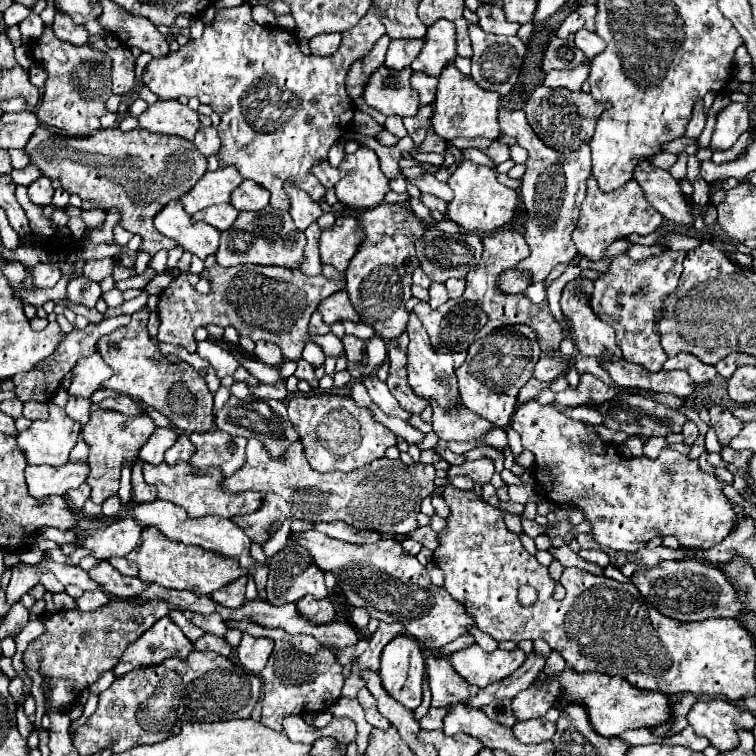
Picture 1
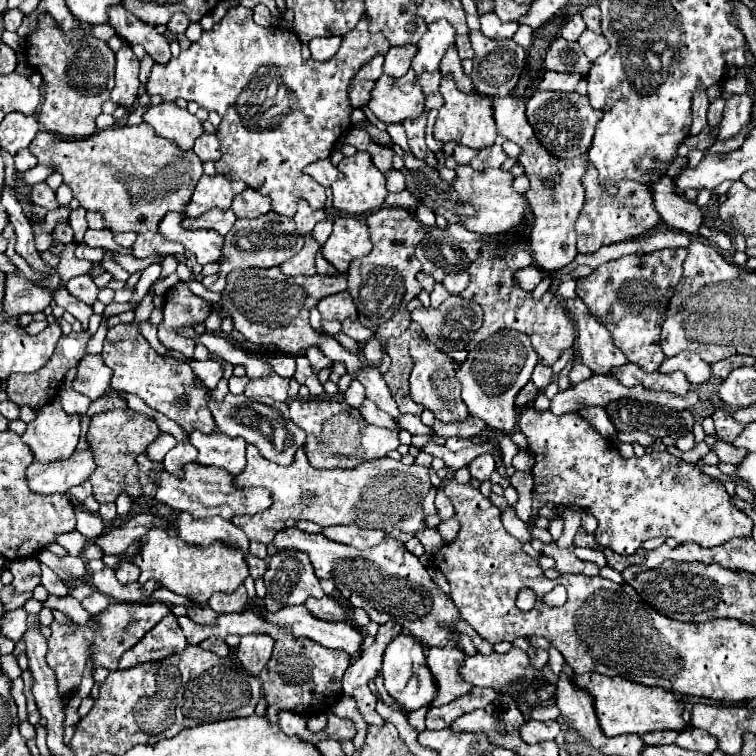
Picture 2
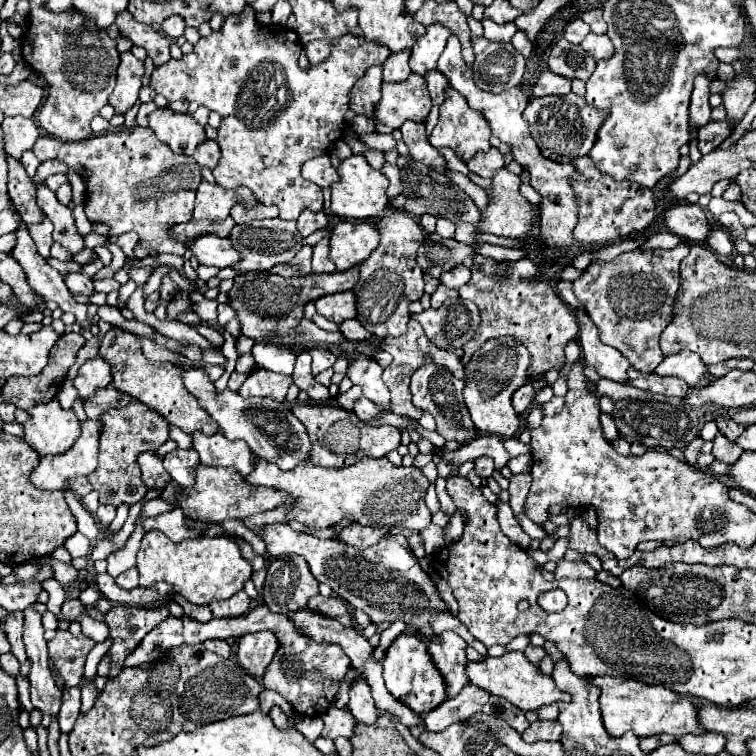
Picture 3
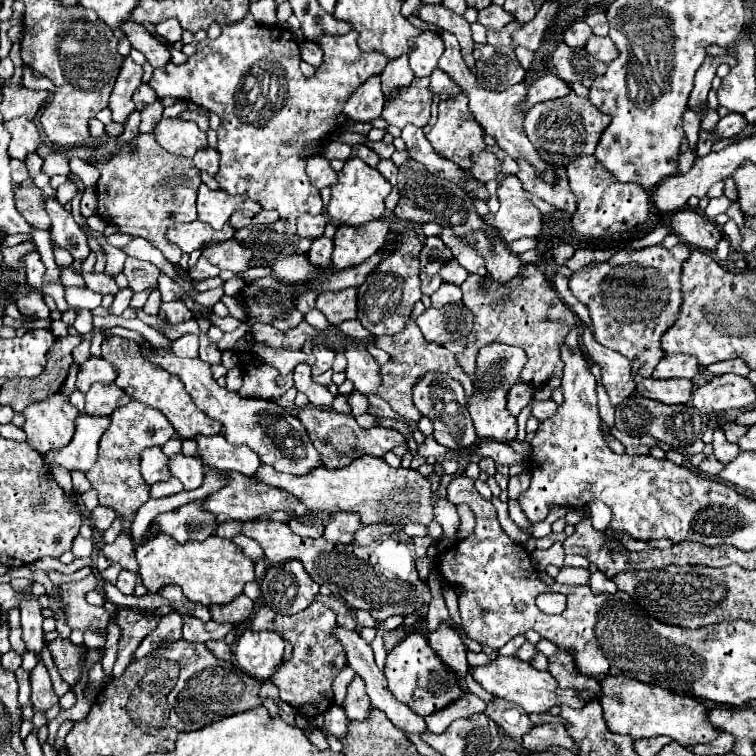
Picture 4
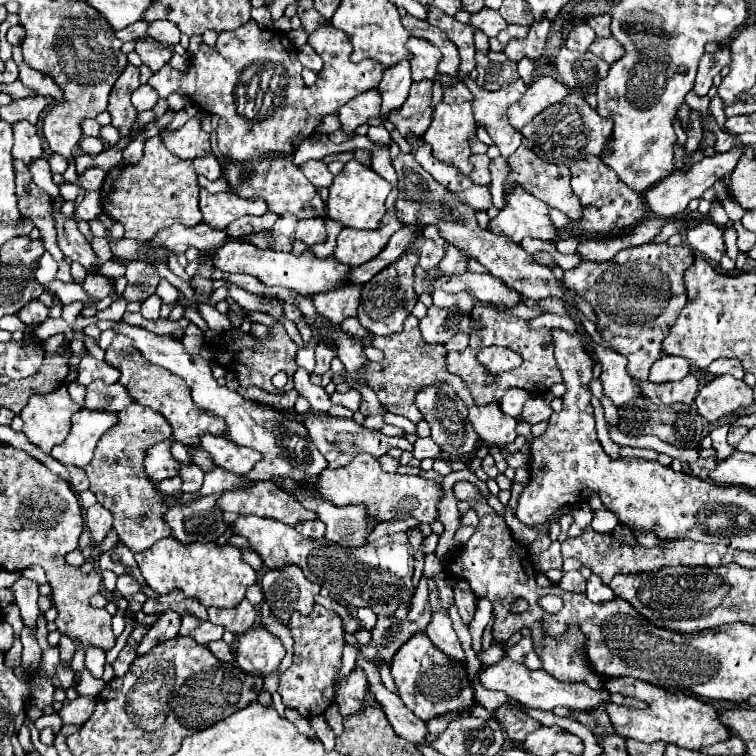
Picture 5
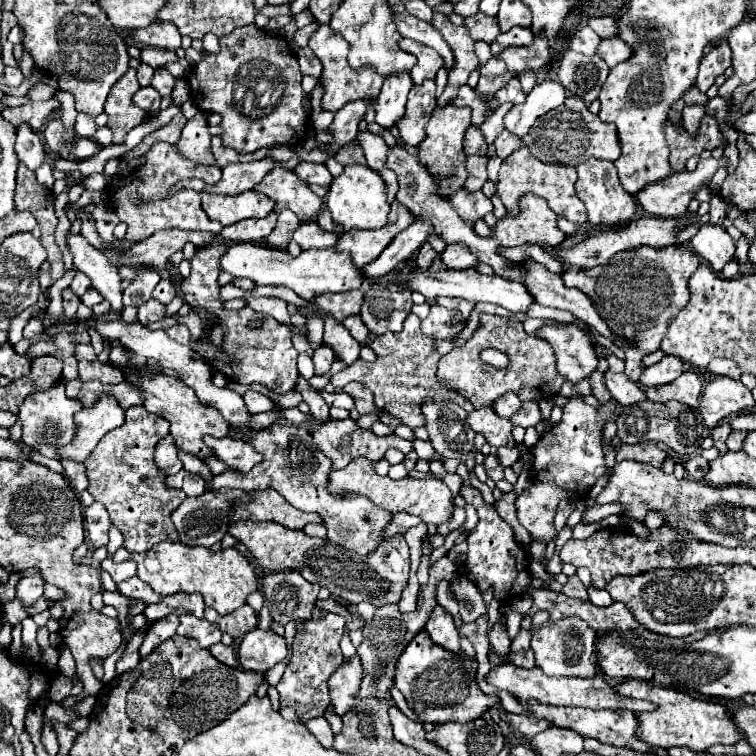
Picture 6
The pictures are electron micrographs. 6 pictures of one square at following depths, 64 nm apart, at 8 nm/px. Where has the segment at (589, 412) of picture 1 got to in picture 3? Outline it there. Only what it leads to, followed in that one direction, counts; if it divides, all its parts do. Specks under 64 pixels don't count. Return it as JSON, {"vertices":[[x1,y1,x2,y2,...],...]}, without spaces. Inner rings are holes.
{"vertices":[[601,412,600,422,602,424,602,432,606,440,612,442,617,438,617,436,618,438,620,437,614,419,610,415]]}

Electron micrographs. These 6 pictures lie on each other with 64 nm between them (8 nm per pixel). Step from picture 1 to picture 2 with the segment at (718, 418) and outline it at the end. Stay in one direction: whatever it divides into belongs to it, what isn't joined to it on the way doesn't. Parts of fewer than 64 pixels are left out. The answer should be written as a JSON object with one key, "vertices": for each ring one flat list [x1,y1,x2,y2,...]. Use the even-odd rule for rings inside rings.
{"vertices":[[718,408,714,414,712,414,712,420,714,420,714,424,716,424,716,436,720,438,720,440,724,440,724,442,734,442,736,440,736,436,742,432,742,424,740,422,736,422,734,418,732,418,732,414,728,414,726,410,722,410,722,408]]}

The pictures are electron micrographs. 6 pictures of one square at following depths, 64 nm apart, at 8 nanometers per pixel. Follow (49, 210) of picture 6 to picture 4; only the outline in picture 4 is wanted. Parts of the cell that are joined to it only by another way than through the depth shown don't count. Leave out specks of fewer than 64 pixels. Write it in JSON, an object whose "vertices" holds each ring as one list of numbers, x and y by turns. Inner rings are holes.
{"vertices":[[10,160,12,166,12,192,18,212,36,228,50,228,50,218,44,210,44,192,30,180,22,160],[62,270,62,274,60,274,60,280,62,280,62,284,64,284,64,286,86,288,86,282,84,282,84,278,82,278,80,274,76,274,76,272,70,272,70,270]]}

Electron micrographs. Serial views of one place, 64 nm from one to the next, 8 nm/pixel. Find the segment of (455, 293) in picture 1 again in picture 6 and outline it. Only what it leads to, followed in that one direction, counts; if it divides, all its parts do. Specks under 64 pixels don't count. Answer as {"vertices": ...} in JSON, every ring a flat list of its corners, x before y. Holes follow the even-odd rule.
{"vertices":[[452,244,446,246,442,252,442,262,446,264,448,270,462,270,462,268,472,268,478,260,464,248,464,244]]}

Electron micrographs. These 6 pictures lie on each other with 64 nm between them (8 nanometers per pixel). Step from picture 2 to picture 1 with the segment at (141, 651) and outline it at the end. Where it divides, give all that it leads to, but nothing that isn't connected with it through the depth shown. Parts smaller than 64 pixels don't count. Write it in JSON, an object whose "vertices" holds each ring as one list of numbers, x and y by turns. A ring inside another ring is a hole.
{"vertices":[[166,616,164,620,158,620,136,644,130,644,120,658,120,664,112,670,116,678,122,678,124,674,148,668,164,662,166,658,178,658,186,660,188,654,194,650,194,644,184,636,184,632]]}

